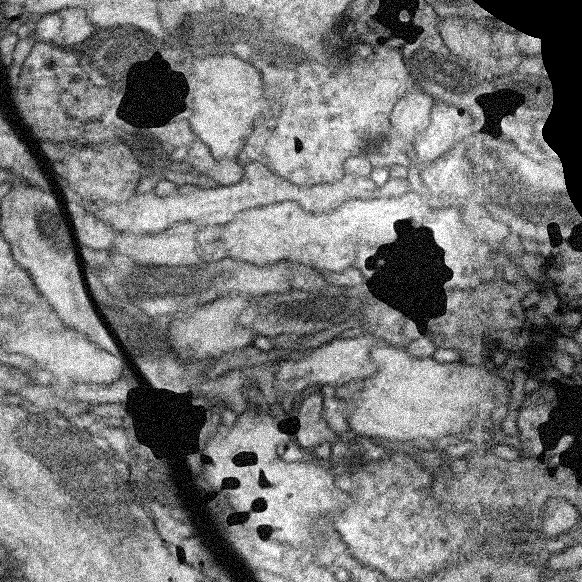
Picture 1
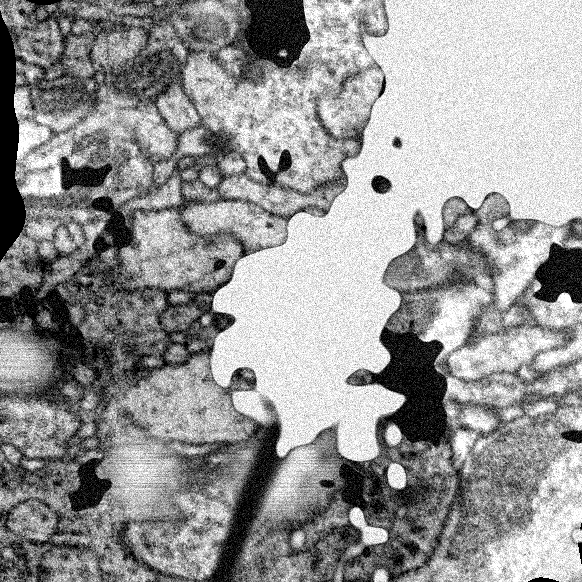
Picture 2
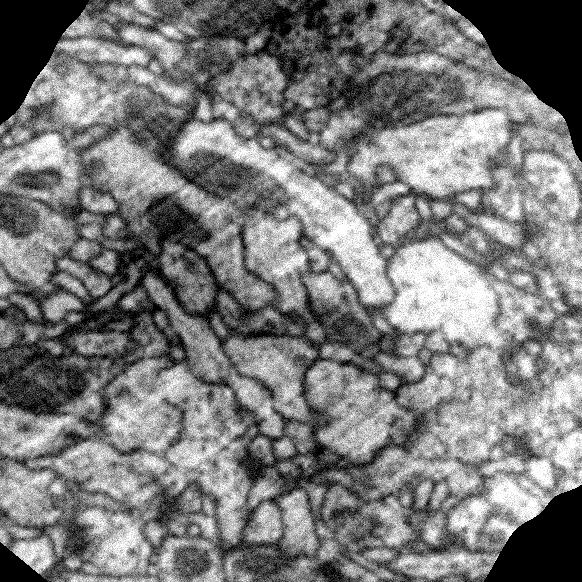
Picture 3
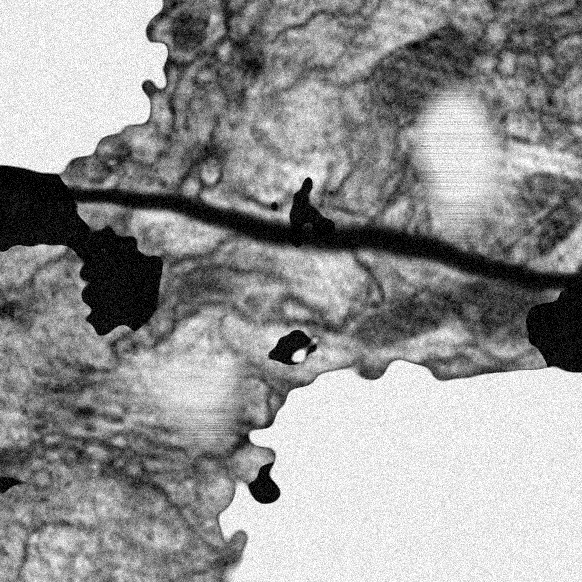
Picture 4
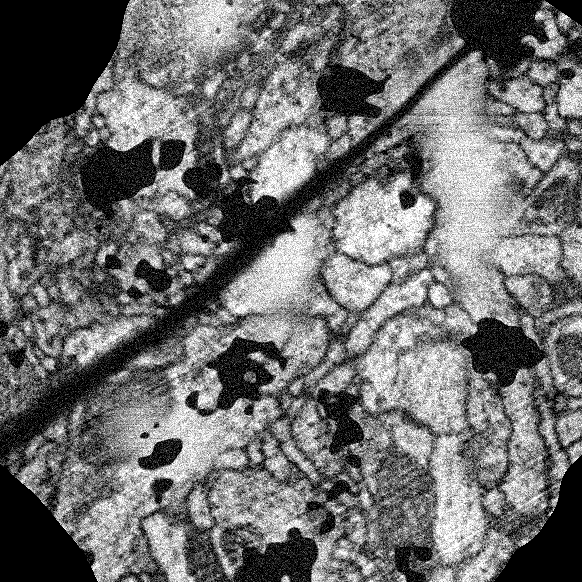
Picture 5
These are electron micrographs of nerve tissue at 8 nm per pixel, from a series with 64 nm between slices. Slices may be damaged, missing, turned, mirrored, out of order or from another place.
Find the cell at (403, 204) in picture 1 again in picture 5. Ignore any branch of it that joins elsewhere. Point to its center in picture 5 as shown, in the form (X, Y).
(354, 284)

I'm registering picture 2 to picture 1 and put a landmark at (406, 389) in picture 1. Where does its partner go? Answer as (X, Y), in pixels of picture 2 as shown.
(194, 396)

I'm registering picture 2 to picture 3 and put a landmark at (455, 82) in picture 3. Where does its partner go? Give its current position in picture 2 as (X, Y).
(265, 545)

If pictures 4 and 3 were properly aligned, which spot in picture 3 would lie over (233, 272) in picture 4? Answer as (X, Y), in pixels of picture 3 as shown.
(341, 329)

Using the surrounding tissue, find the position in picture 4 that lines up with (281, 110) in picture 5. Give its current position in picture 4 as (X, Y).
(140, 408)

